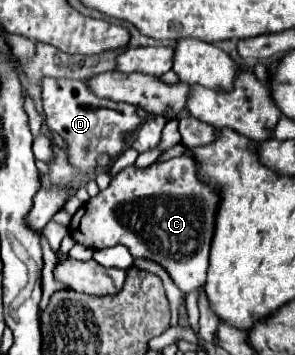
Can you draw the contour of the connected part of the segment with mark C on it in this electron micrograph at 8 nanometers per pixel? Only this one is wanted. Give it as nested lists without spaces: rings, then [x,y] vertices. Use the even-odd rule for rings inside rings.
[[[182,154],[178,158],[170,158],[166,162],[158,162],[146,168],[126,166],[118,172],[110,186],[102,190],[96,198],[90,198],[70,220],[68,232],[70,236],[90,248],[110,248],[122,244],[130,250],[134,258],[146,258],[160,264],[172,282],[184,292],[190,294],[204,286],[206,270],[208,270],[208,254],[210,242],[214,238],[214,214],[218,214],[218,194],[206,186],[206,182],[198,182],[198,162],[192,154]]]

